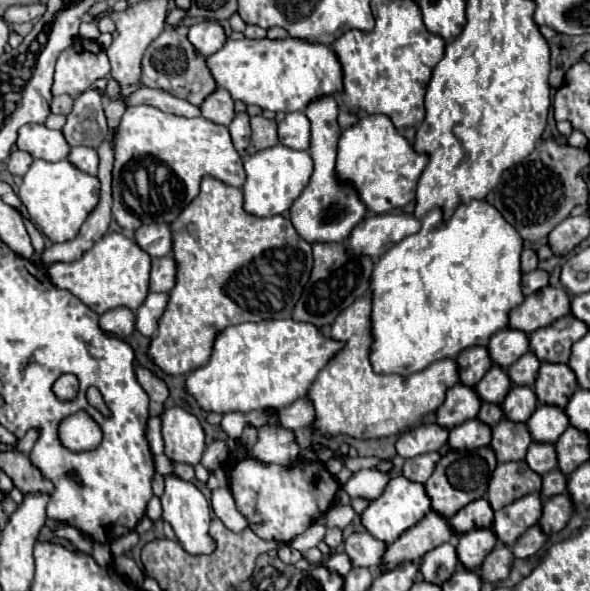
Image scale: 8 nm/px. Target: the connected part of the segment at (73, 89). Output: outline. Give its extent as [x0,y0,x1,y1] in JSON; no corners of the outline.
[53,40,109,96]

